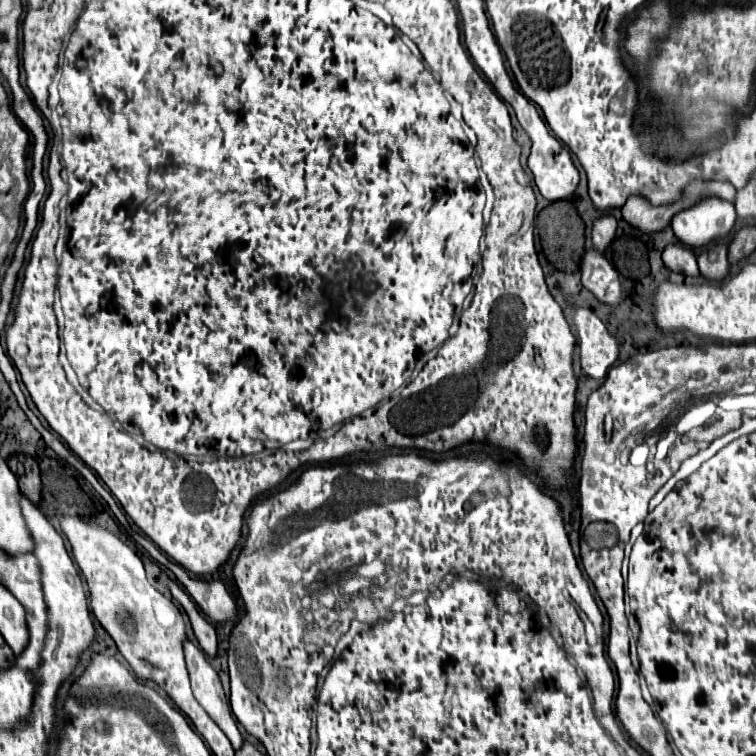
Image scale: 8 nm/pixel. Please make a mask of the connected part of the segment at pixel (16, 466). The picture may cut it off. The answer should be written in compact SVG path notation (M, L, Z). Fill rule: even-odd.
M12 456L8 460L10 470L14 472L14 476L18 478L20 484L20 492L32 502L32 504L40 504L42 502L42 482L40 482L40 468L38 462L30 456Z

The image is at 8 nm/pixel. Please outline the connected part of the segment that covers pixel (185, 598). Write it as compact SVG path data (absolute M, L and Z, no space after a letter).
M170 580L170 592L172 596L182 604L182 608L186 610L188 618L190 618L190 624L192 624L192 630L200 642L200 648L210 656L214 658L216 652L218 652L218 640L216 640L216 630L214 626L198 612L198 606L192 602L192 598L178 586Z

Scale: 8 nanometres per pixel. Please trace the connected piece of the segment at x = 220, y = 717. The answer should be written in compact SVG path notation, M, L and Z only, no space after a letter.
M186 642L184 654L186 654L186 664L188 664L190 680L192 680L192 692L196 700L214 718L220 730L228 736L228 740L232 742L232 748L240 750L240 746L244 744L244 738L232 716L230 704L226 700L226 694L222 690L216 670L210 666L206 654L200 648L196 648L192 642Z

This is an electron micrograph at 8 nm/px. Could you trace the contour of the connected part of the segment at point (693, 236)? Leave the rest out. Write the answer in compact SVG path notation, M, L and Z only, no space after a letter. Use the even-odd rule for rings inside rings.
M708 198L690 210L674 216L672 230L684 246L706 246L728 236L734 228L736 212L726 200Z

